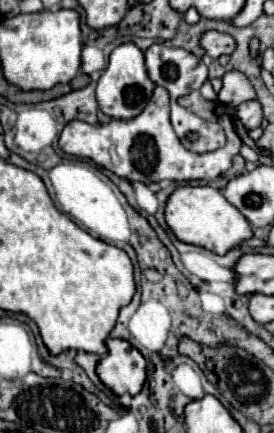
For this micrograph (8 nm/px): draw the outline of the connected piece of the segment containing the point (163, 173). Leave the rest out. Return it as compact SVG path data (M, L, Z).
M157 86L153 92L153 98L145 106L145 110L131 118L131 120L111 120L107 124L87 124L83 120L71 120L61 136L59 136L59 148L71 156L79 158L89 158L97 166L111 170L119 178L127 178L129 182L159 182L159 180L177 180L177 182L187 182L187 180L215 180L217 176L225 174L231 168L233 156L239 154L241 140L233 130L233 118L225 110L221 102L209 102L205 100L199 90L193 90L189 94L189 108L193 114L201 116L203 120L213 120L221 124L227 136L227 144L219 150L213 150L211 154L195 154L187 150L177 134L173 132L171 120L169 120L169 92L163 86Z

